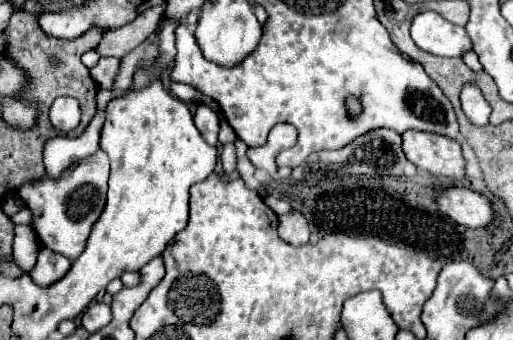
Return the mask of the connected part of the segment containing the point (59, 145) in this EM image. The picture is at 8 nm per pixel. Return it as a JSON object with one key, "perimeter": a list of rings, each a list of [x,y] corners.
{"perimeter":[[[98,110],[84,134],[70,138],[70,136],[52,136],[44,144],[44,166],[46,174],[56,178],[68,166],[92,156],[100,146],[100,132],[106,120],[106,110]]]}

